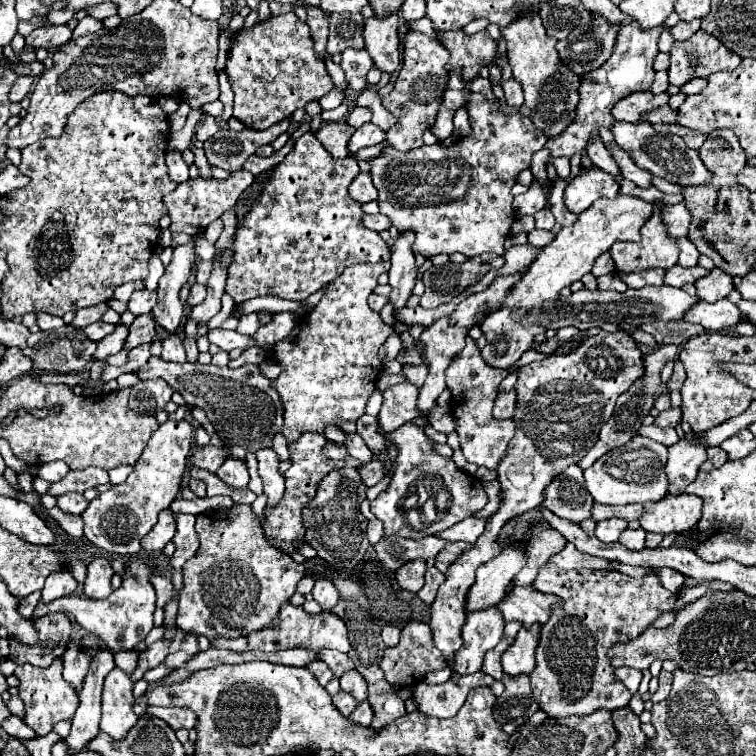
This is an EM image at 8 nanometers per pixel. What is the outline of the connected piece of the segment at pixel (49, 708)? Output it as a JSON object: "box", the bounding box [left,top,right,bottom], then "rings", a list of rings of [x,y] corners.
{"box":[15,659,79,737],"rings":[[[55,659],[47,669],[33,667],[33,665],[19,665],[15,669],[15,677],[21,681],[19,685],[19,697],[25,703],[25,725],[29,725],[37,737],[43,737],[51,731],[51,721],[71,719],[71,715],[77,711],[79,695],[77,691],[63,679],[63,661]]]}

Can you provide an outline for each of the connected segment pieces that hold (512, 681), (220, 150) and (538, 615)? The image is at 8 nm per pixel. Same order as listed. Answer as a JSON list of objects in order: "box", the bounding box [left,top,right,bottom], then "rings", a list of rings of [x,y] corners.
[{"box":[493,675,539,727],"rings":[[[505,675],[501,681],[505,685],[505,691],[501,697],[497,697],[493,715],[501,725],[513,723],[519,727],[533,713],[539,711],[539,705],[533,701],[529,677],[527,675],[517,675],[517,677]]]},{"box":[203,117,291,171],"rings":[[[287,117],[285,121],[279,121],[265,131],[219,129],[211,139],[203,143],[203,149],[209,165],[225,171],[239,171],[247,157],[251,157],[261,145],[269,145],[273,139],[277,139],[277,135],[289,131],[289,127],[291,119]]]},{"box":[497,587,559,629],"rings":[[[513,587],[497,609],[505,621],[519,621],[525,629],[529,629],[533,623],[543,625],[557,601],[559,599],[555,595],[543,595],[531,587]]]}]

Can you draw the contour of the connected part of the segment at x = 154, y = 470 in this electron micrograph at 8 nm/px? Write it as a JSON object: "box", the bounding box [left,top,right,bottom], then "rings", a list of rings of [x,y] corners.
{"box":[81,421,193,555],"rings":[[[165,421],[149,439],[143,455],[135,463],[133,473],[125,483],[111,487],[93,499],[81,515],[85,521],[85,537],[95,545],[119,555],[135,555],[141,551],[141,539],[157,523],[159,511],[167,509],[179,493],[183,469],[191,449],[193,427],[187,421]]]}

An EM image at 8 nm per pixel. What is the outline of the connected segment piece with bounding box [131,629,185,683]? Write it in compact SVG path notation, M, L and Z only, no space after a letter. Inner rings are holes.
M177 629L177 635L175 635L173 643L169 643L169 645L167 645L167 643L163 643L163 641L155 641L147 651L143 651L143 653L139 655L137 669L135 669L135 671L133 671L133 675L131 675L133 683L137 683L139 679L143 679L145 671L149 671L149 669L153 669L153 667L161 665L169 653L173 653L175 649L179 649L179 645L181 645L183 637L185 637L185 631Z

